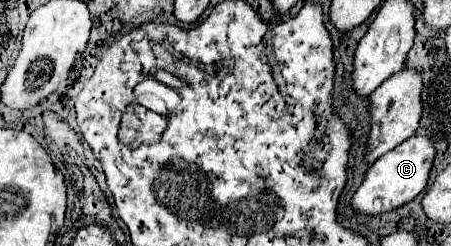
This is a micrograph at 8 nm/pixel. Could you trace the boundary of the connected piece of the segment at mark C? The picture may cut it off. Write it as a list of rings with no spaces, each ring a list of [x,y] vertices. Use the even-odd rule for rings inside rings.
[[[411,137],[391,149],[387,155],[379,157],[367,171],[363,183],[351,197],[351,207],[355,213],[363,215],[381,215],[387,211],[395,211],[401,205],[415,199],[427,185],[427,177],[433,165],[435,149],[433,141],[427,137]]]

